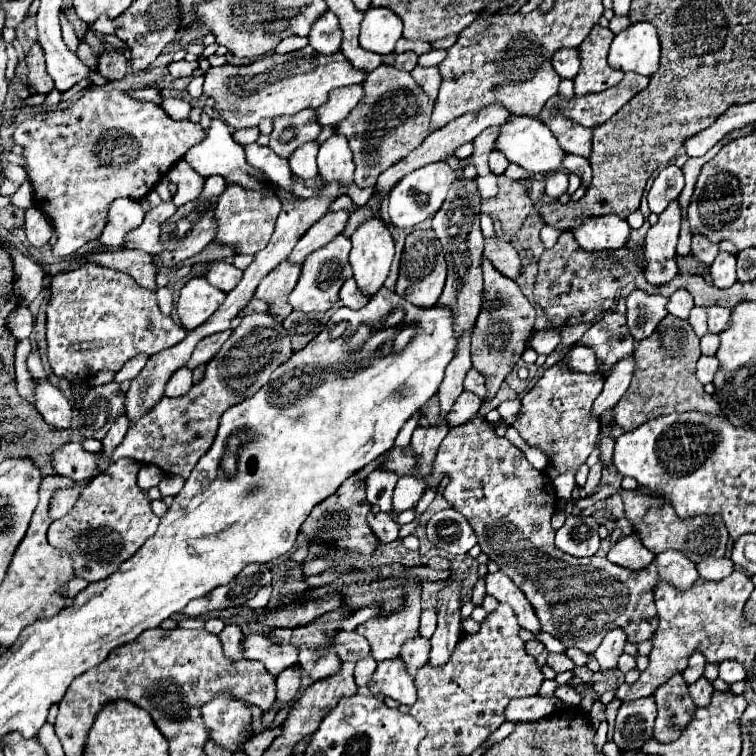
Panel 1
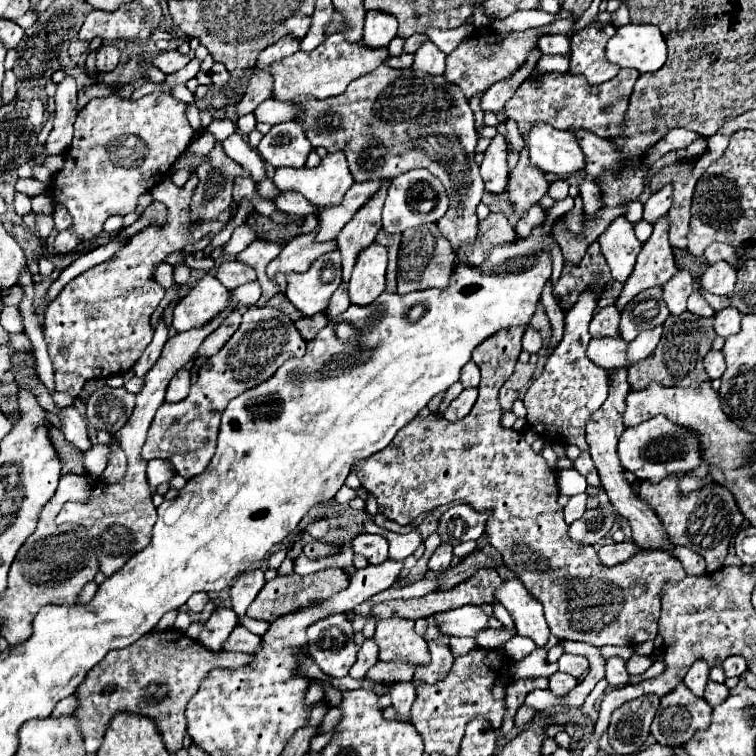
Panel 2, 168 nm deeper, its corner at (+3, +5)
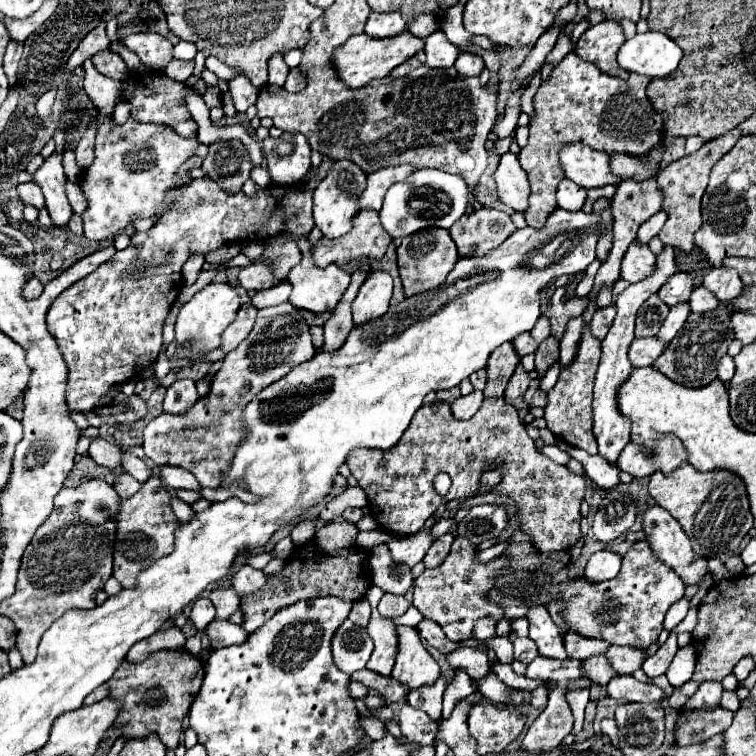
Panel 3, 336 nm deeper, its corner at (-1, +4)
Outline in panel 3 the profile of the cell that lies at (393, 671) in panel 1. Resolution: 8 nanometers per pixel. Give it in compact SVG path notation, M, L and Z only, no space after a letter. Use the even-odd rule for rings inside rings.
M405 704L399 710L397 722L399 722L403 736L409 742L417 742L421 746L433 744L433 738L435 738L435 732L437 732L437 722L433 722L425 712Z

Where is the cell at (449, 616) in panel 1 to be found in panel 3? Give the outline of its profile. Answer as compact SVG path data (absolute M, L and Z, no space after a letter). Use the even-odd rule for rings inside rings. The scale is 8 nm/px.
M441 674L433 686L421 686L421 690L411 690L407 694L407 702L423 712L427 712L433 720L441 718L441 698L447 688L447 678Z

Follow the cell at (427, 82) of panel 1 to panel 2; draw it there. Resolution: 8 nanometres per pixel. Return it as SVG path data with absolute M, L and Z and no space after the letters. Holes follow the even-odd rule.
M425 41L417 53L415 53L415 63L413 69L433 73L433 75L443 75L445 73L445 53L435 47L435 43Z

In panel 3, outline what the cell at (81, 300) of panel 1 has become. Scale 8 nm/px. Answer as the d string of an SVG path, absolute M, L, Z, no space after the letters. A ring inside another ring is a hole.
M323 158L319 166L319 174L307 184L307 186L267 186L259 188L259 192L253 198L247 198L243 192L237 194L227 194L217 182L211 178L201 178L201 180L191 180L189 186L179 186L177 190L167 190L167 202L169 210L157 216L157 222L141 232L131 236L131 244L115 252L113 260L105 262L95 270L93 274L85 276L79 280L75 286L65 290L49 308L47 314L47 324L49 332L55 338L67 370L67 406L69 410L77 412L89 412L99 406L99 398L113 386L127 382L135 378L139 372L143 372L147 366L151 366L159 354L159 348L163 344L161 328L163 320L179 296L183 282L179 276L181 266L185 260L193 254L207 254L227 242L243 242L243 240L265 240L277 234L287 234L289 238L297 240L299 236L307 236L311 228L315 226L313 216L311 216L311 196L313 188L319 184L319 180L327 174L331 168L333 160Z

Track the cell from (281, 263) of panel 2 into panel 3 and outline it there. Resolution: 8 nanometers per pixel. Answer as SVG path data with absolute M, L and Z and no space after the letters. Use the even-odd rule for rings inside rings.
M361 210L357 214L357 218L353 218L353 230L349 230L349 234L341 236L341 238L321 238L317 244L311 246L311 256L313 256L313 262L319 266L319 268L325 268L327 264L335 262L339 264L347 274L353 274L355 270L359 270L359 264L363 260L373 260L373 258L381 258L387 250L391 242L391 236L389 232L381 226L379 222L379 214L373 212L373 210Z

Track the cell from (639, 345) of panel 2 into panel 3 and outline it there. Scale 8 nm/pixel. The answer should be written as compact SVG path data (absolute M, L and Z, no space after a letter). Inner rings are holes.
M677 304L677 306L673 306L671 312L669 312L669 316L665 318L665 322L663 322L657 338L661 338L661 342L667 344L677 334L677 330L683 326L683 322L689 316L689 312L691 312L689 304Z

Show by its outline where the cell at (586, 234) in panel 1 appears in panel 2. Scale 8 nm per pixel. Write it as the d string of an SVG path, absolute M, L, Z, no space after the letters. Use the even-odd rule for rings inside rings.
M617 217L613 225L599 237L601 251L609 263L615 281L625 283L635 267L635 259L641 251L641 241L635 237L633 225L625 217Z

